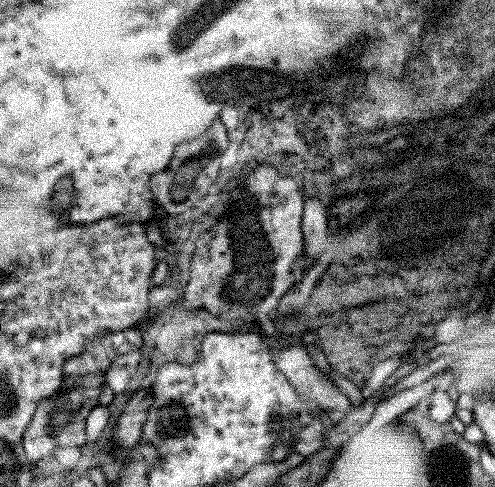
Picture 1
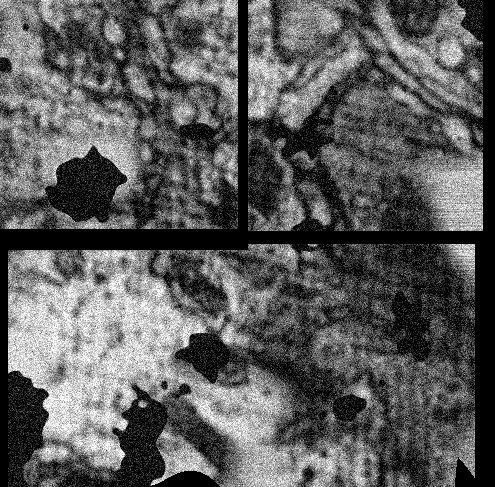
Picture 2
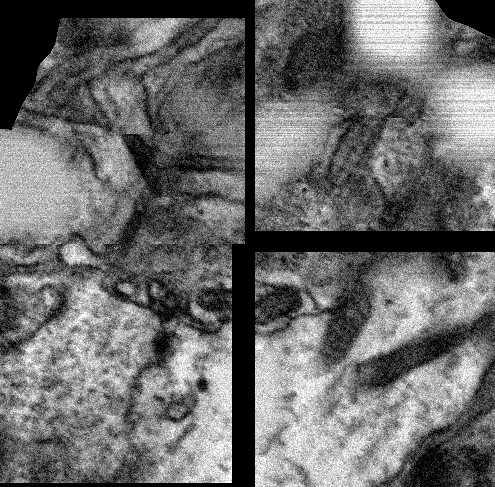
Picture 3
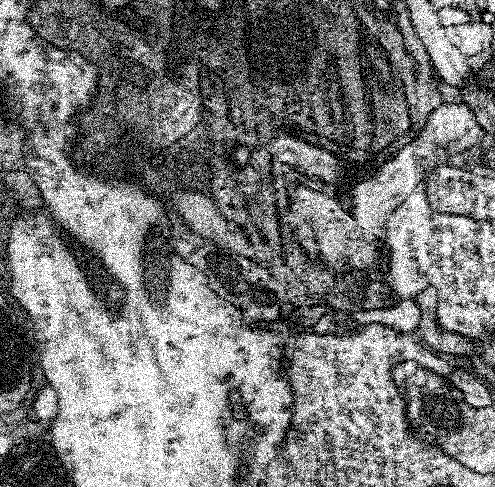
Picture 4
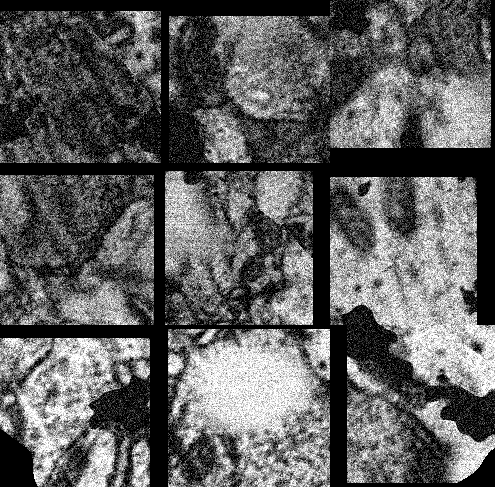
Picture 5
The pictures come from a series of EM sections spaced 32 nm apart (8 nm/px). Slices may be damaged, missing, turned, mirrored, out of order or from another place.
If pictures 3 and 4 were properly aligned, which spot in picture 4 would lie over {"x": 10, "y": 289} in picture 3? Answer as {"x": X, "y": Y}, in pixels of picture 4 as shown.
{"x": 444, "y": 380}

